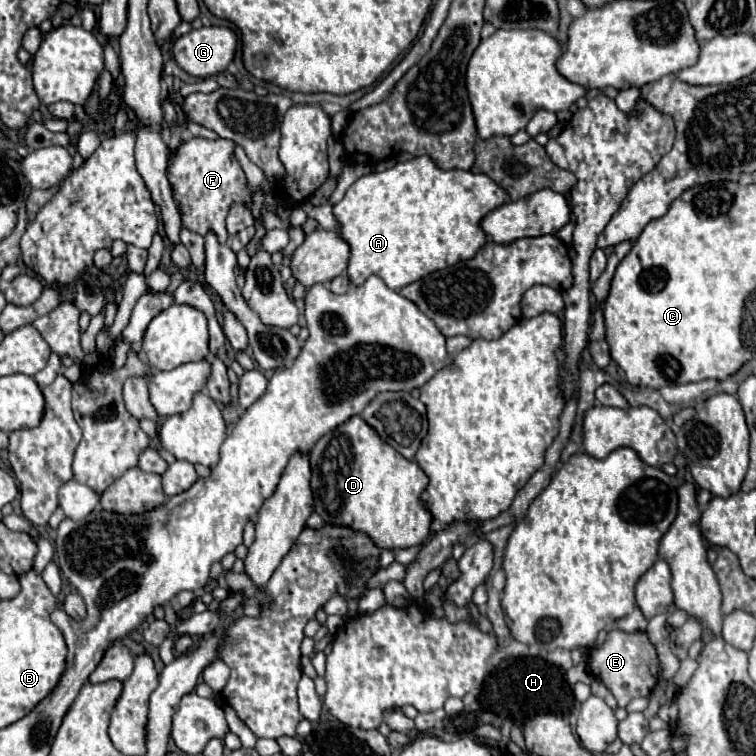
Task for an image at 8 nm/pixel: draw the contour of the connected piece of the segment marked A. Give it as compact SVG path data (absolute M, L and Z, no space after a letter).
M430 156L412 158L400 162L390 170L368 174L358 178L344 194L344 198L334 206L334 216L342 224L342 238L350 244L348 276L352 284L362 284L368 276L378 274L384 284L392 290L400 290L436 270L454 266L456 262L470 260L484 246L484 230L480 222L488 212L508 202L506 190L498 188L490 176L474 174L470 170L442 170Z

